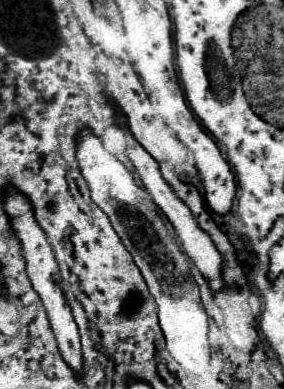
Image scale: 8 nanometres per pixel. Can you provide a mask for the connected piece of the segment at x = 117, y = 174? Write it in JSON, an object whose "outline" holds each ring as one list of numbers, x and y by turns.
{"outline":[[89,129,77,135,77,159,81,173,89,183,91,199,111,219,113,229,131,253,149,287,149,293,157,303,159,325,165,335,169,355,185,369,189,365,195,367,199,363,207,363,211,357,207,341,209,327,207,313,199,297,199,287,191,277,191,267,177,239,165,229,163,219,159,217,155,205,149,201,149,193,135,183,131,171,121,161,117,161,117,157,105,151,101,139,95,137]]}

